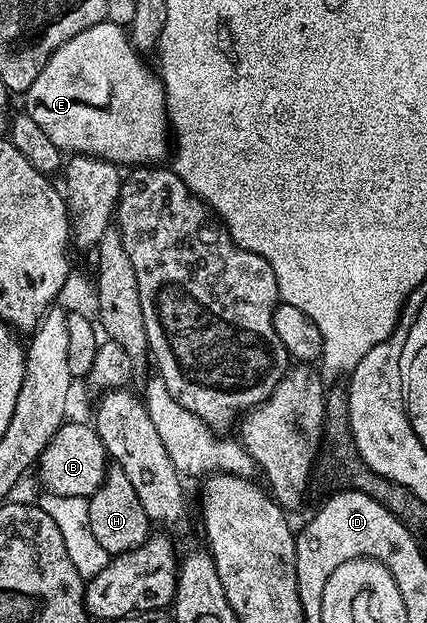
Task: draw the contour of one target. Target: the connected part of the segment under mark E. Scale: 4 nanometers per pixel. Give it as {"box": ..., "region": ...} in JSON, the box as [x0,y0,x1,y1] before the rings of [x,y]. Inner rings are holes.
{"box":[24,21,172,167],"region":[[[101,21],[68,39],[44,63],[44,71],[36,75],[36,83],[24,94],[24,112],[39,125],[66,153],[103,158],[114,164],[144,167],[157,164],[172,145],[172,130],[166,115],[166,92],[157,72],[149,73],[142,66],[143,54],[135,49],[129,32],[111,21]]]}

